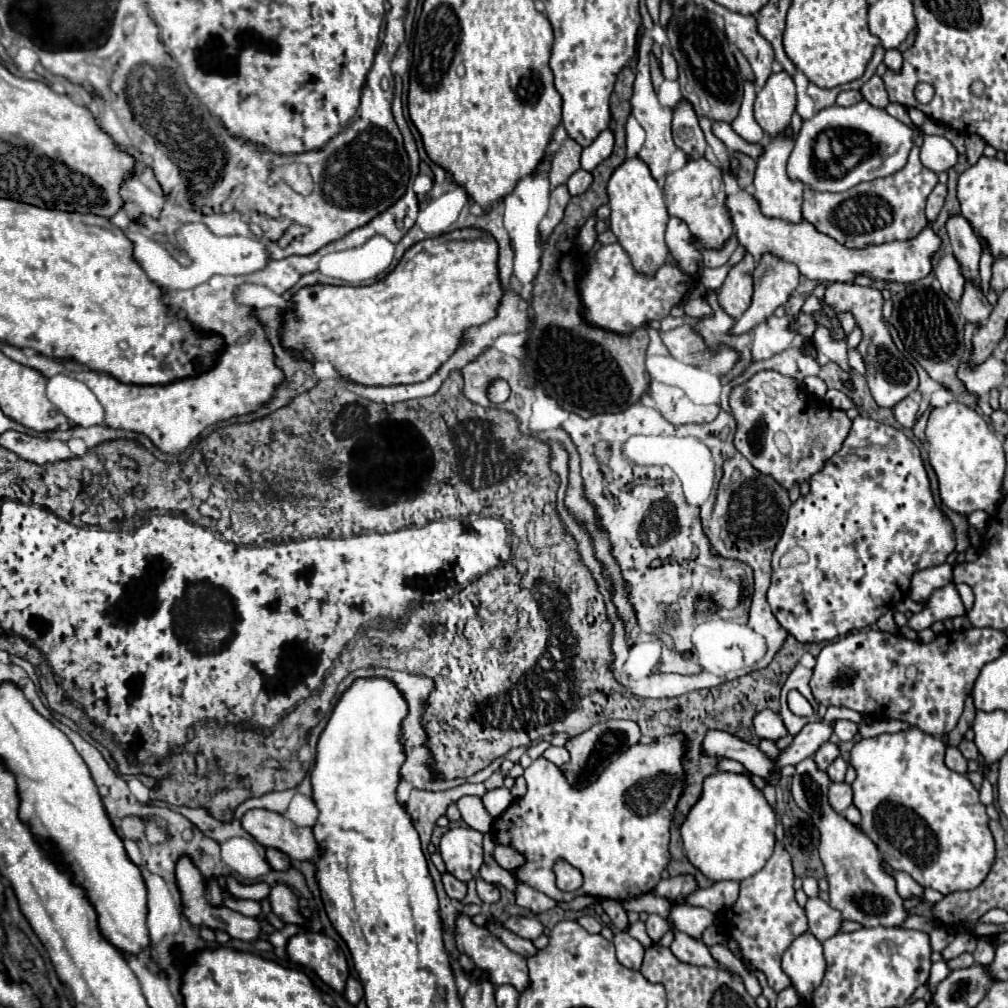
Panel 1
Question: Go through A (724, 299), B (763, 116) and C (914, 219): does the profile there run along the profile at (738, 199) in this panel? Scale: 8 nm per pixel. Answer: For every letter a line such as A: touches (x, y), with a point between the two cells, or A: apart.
A: touches (752, 256)
B: apart
C: touches (860, 248)

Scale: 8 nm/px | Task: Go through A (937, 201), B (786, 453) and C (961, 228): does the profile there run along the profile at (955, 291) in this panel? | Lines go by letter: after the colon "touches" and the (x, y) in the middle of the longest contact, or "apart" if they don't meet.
A: apart
B: apart
C: touches (959, 268)

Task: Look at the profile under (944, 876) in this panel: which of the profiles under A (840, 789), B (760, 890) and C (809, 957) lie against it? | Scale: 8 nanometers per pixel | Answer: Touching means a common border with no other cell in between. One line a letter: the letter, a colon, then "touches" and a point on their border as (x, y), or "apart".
A: touches (852, 793)
B: apart
C: apart

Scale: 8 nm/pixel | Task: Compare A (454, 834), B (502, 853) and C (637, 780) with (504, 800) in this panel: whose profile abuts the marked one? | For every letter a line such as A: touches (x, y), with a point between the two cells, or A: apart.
A: apart
B: apart
C: touches (504, 810)

